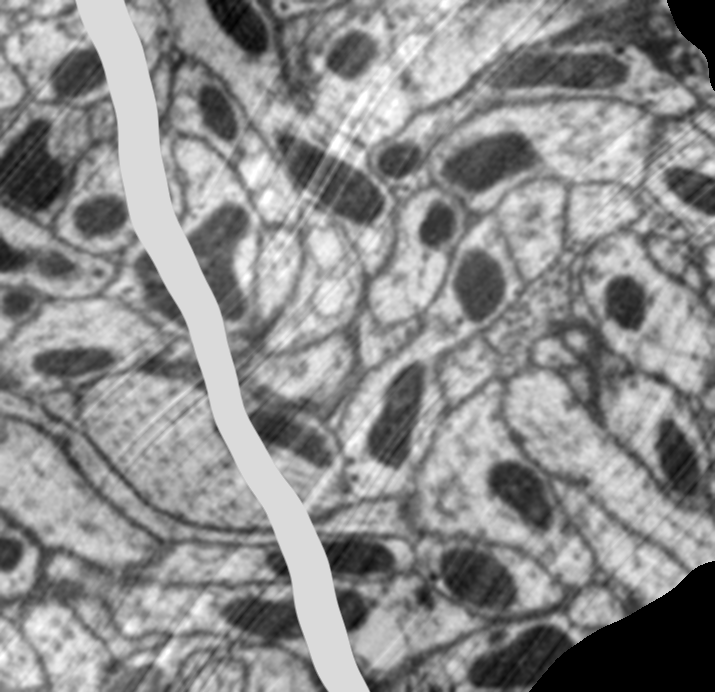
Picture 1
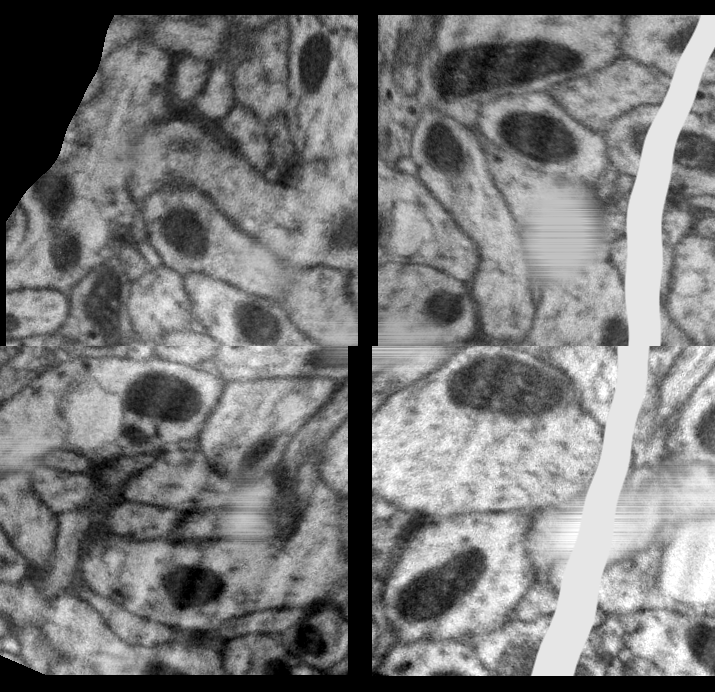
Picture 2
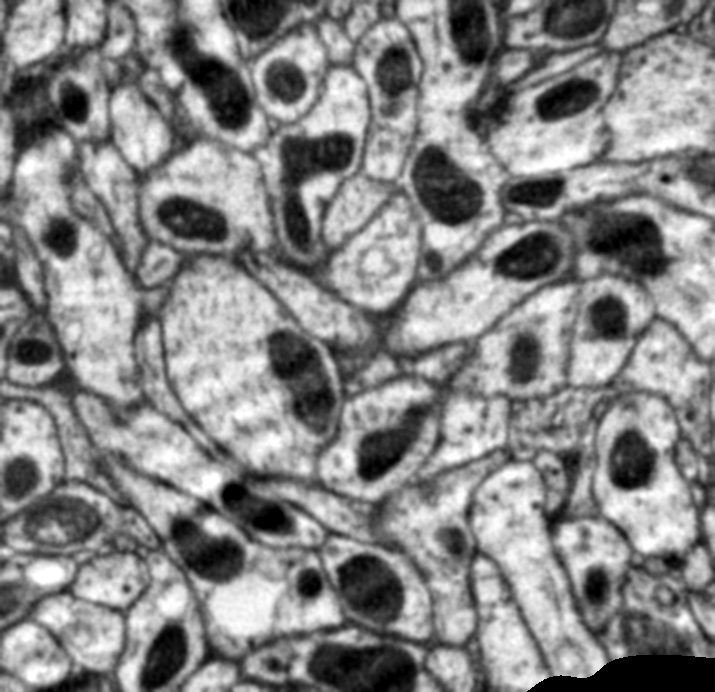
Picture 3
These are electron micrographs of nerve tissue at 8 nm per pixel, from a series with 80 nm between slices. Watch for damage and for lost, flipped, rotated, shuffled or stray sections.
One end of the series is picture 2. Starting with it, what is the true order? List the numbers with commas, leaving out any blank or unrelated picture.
2, 3, 1

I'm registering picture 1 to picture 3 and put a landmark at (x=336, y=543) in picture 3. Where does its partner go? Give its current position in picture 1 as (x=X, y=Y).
(x=422, y=549)

